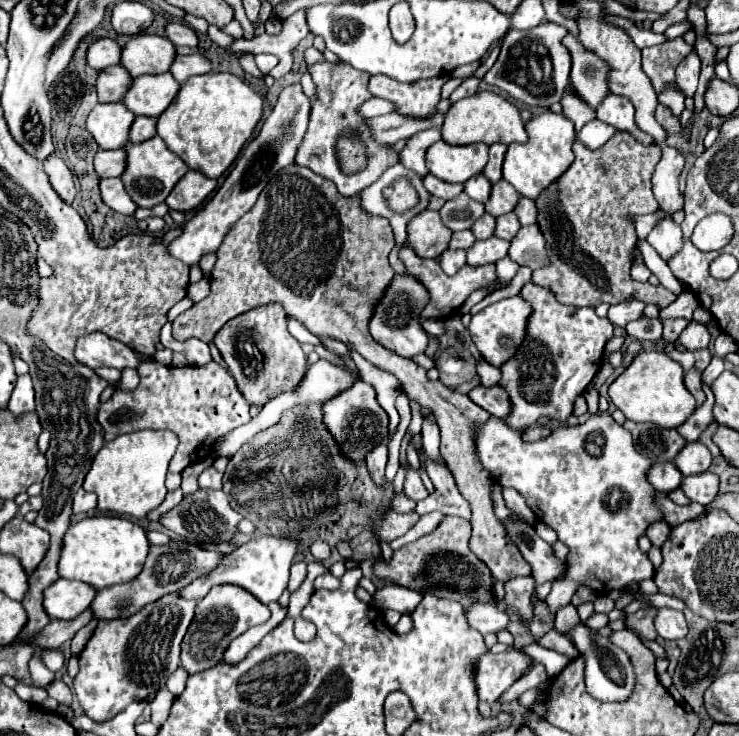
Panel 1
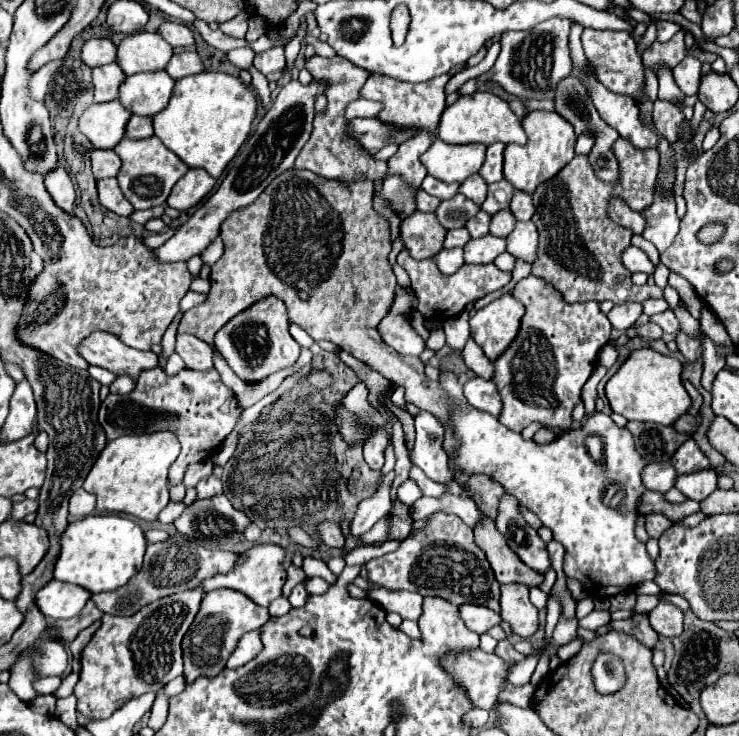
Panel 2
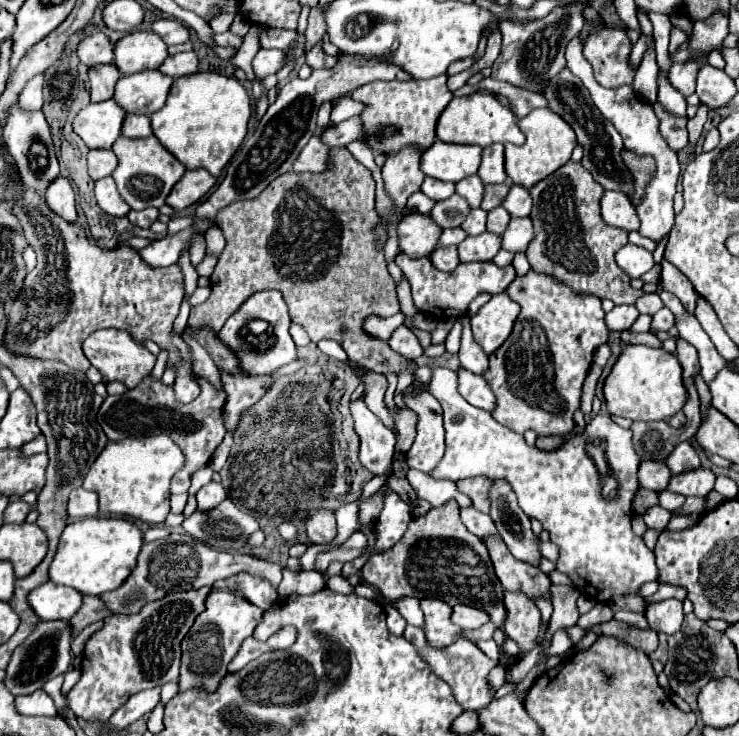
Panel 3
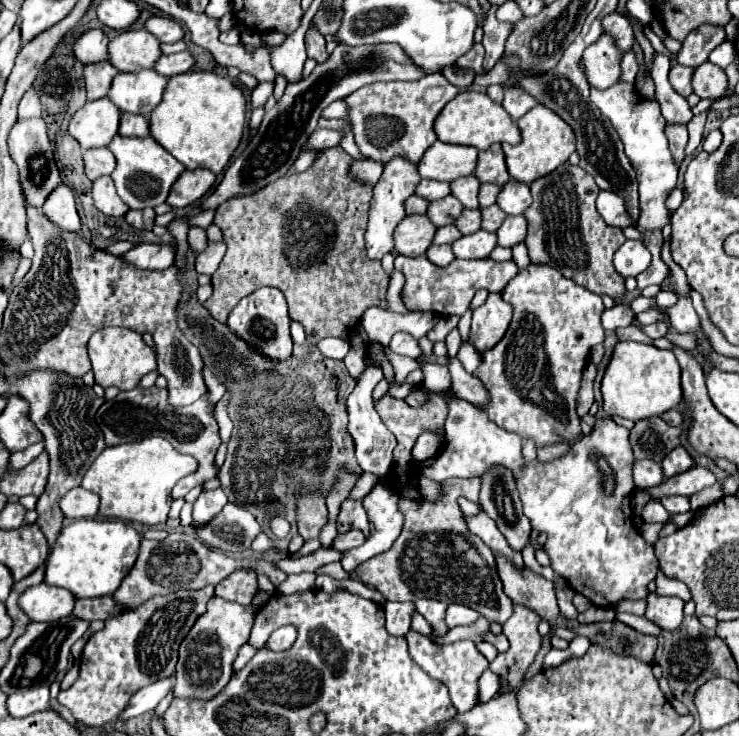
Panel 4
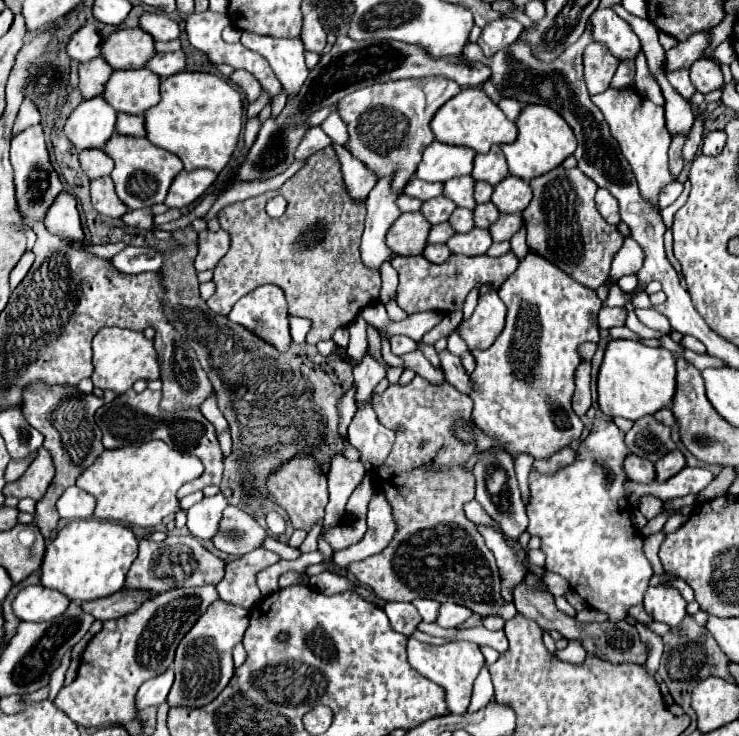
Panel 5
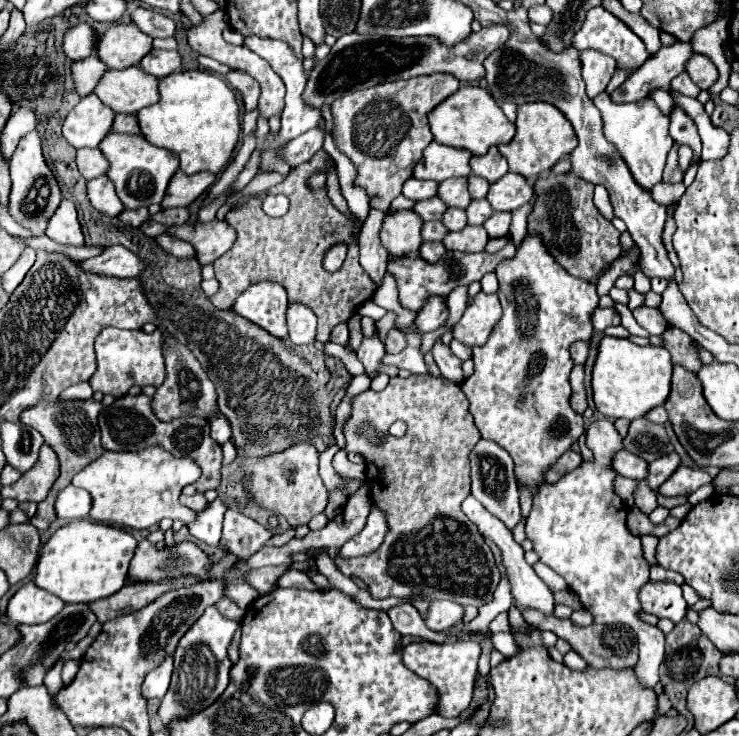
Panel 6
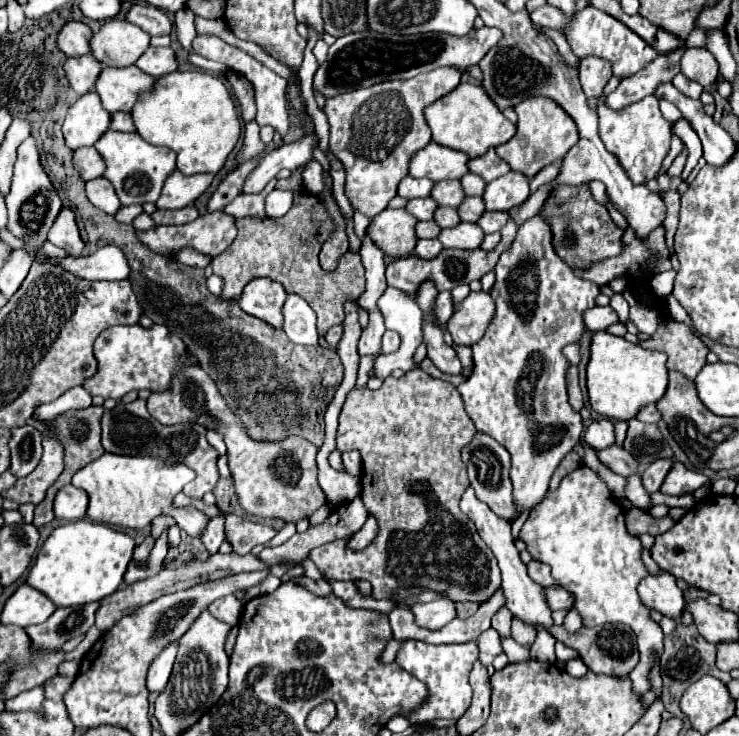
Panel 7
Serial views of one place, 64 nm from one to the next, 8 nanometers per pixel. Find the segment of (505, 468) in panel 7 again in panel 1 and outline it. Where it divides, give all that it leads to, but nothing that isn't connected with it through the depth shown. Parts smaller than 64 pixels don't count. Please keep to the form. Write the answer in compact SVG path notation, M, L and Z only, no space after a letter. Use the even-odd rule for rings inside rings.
M514 520L504 522L504 526L508 530L508 536L520 548L526 562L532 566L532 576L536 578L538 584L560 580L566 574L568 562L558 560L550 548L550 544L546 544L542 538L538 538L538 534L534 532L532 526L520 524Z

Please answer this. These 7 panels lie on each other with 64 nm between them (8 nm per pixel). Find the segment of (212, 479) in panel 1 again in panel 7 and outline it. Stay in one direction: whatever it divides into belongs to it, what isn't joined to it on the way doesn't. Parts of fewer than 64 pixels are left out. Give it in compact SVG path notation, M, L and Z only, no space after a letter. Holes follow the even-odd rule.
M216 516L216 518L210 518L204 532L200 534L200 540L204 542L204 546L216 554L220 544L224 542L224 518L222 516Z

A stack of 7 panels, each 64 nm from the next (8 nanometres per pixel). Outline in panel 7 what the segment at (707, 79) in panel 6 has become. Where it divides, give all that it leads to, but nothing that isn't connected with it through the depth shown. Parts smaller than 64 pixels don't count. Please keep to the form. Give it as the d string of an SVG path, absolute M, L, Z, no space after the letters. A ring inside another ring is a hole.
M686 48L682 56L682 74L690 80L696 80L702 86L710 86L718 76L716 58L702 48Z

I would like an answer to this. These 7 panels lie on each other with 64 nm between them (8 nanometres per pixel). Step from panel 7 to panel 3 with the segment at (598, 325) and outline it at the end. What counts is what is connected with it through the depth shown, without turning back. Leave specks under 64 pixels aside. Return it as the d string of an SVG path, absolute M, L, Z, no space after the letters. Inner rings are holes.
M614 306L608 314L606 314L606 324L608 324L608 328L610 330L628 330L632 324L634 324L634 320L638 318L638 310L636 310L636 306Z

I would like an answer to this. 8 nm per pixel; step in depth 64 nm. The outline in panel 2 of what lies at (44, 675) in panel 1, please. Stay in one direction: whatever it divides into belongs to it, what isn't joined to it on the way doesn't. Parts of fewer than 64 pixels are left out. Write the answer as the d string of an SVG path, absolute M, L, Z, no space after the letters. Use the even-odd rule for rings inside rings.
M38 676L34 680L34 688L42 694L52 694L58 686L60 686L60 678L54 678L54 676Z

